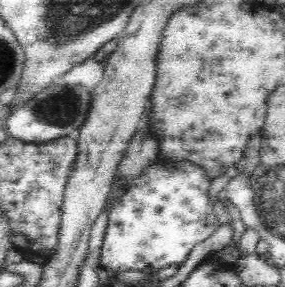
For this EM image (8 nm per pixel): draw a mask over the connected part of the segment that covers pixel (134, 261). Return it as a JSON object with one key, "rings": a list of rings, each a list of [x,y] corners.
{"rings":[[[185,159],[169,165],[165,161],[153,160],[133,186],[121,194],[109,211],[103,244],[100,250],[100,265],[105,269],[156,271],[169,267],[169,264],[183,264],[197,244],[207,240],[217,228],[219,221],[213,213],[215,207],[209,197],[211,181],[203,167]]]}

